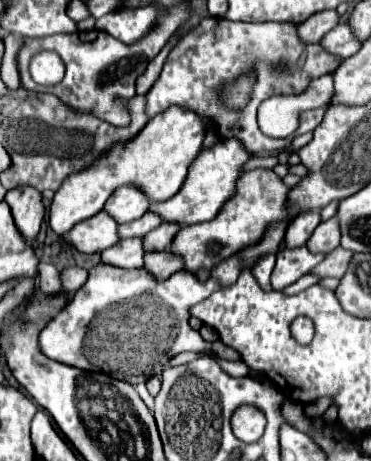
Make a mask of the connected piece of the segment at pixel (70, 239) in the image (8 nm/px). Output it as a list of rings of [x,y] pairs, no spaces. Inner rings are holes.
[[[98,212],[96,216],[82,220],[72,230],[62,234],[62,240],[68,246],[76,248],[78,252],[94,254],[114,246],[120,238],[118,238],[118,226],[114,224],[114,220],[110,220],[106,212]]]

